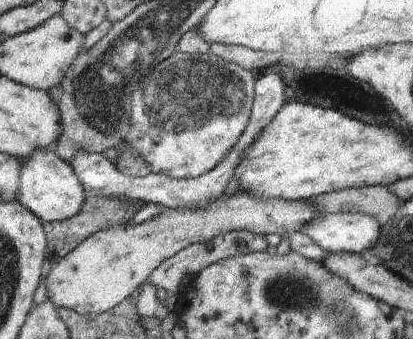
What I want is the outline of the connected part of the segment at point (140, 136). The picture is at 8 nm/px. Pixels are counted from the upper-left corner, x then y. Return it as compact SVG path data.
M176 50L144 76L131 96L130 128L125 138L126 149L134 150L155 174L174 179L198 178L210 172L236 145L250 122L255 97L255 80L250 71L223 60L211 51L186 54Z

